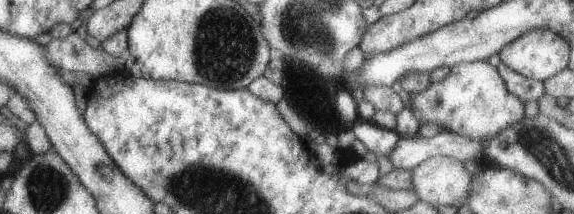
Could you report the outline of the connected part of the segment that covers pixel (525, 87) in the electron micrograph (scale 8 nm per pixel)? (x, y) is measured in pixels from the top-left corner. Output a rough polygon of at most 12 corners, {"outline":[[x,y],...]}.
{"outline":[[500,62],[507,90],[523,104],[546,95],[544,83]]}

